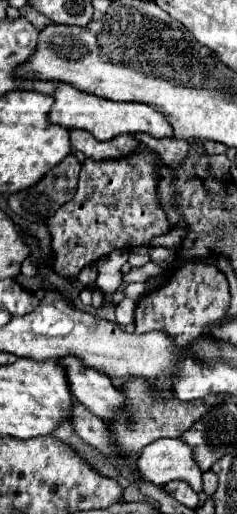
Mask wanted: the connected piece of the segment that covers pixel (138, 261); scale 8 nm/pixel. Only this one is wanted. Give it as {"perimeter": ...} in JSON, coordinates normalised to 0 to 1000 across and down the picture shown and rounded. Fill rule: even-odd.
{"perimeter":[[[595,481],[595,484],[561,484],[544,496],[544,516],[553,519],[595,519],[629,508],[629,481]]]}

